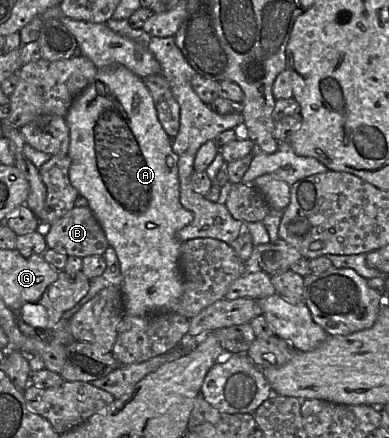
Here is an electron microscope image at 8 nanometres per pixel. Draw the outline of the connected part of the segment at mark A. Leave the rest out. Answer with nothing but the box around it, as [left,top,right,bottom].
[65,65,194,316]

